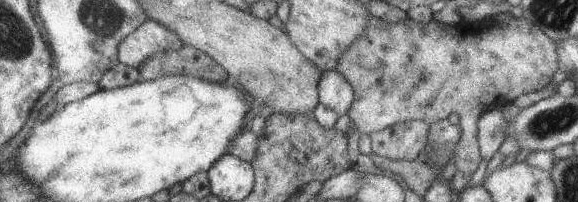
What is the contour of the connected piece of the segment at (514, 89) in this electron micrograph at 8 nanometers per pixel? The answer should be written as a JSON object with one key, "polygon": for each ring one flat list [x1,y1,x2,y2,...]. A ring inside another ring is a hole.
{"polygon":[[513,17,498,27,483,34,476,31,470,33,470,29,463,29,461,24,441,24,434,19,421,24,408,18,393,24,370,18,364,33,348,46,334,69,345,77,353,89,353,100,345,114,360,133,370,135,395,123,420,120,431,124,448,117,450,113,457,113,460,139,454,145,452,159,456,170,471,175,481,160,477,142,480,114,489,106,502,107,518,96,550,85,552,73,559,69,556,43,534,24,529,24,522,17]]}

